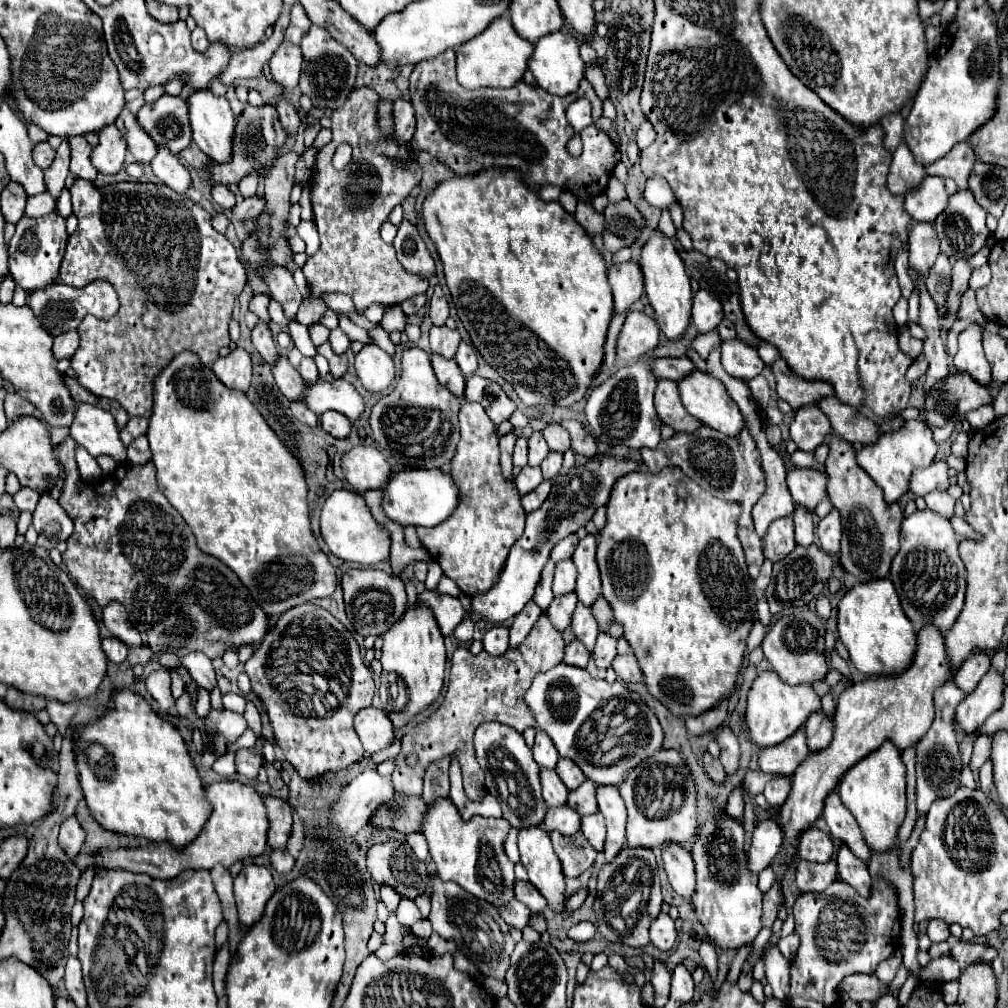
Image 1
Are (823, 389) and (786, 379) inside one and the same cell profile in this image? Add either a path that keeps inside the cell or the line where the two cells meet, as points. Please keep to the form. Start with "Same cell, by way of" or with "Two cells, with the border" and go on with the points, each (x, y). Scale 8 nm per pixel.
Same cell, by way of (802, 385)

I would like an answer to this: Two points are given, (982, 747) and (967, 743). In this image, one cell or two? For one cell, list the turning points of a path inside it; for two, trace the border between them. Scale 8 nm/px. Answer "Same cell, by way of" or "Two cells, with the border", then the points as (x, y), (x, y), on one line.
Two cells, with the border (970, 766), (973, 747), (975, 741), (978, 738), (980, 738), (980, 735)

